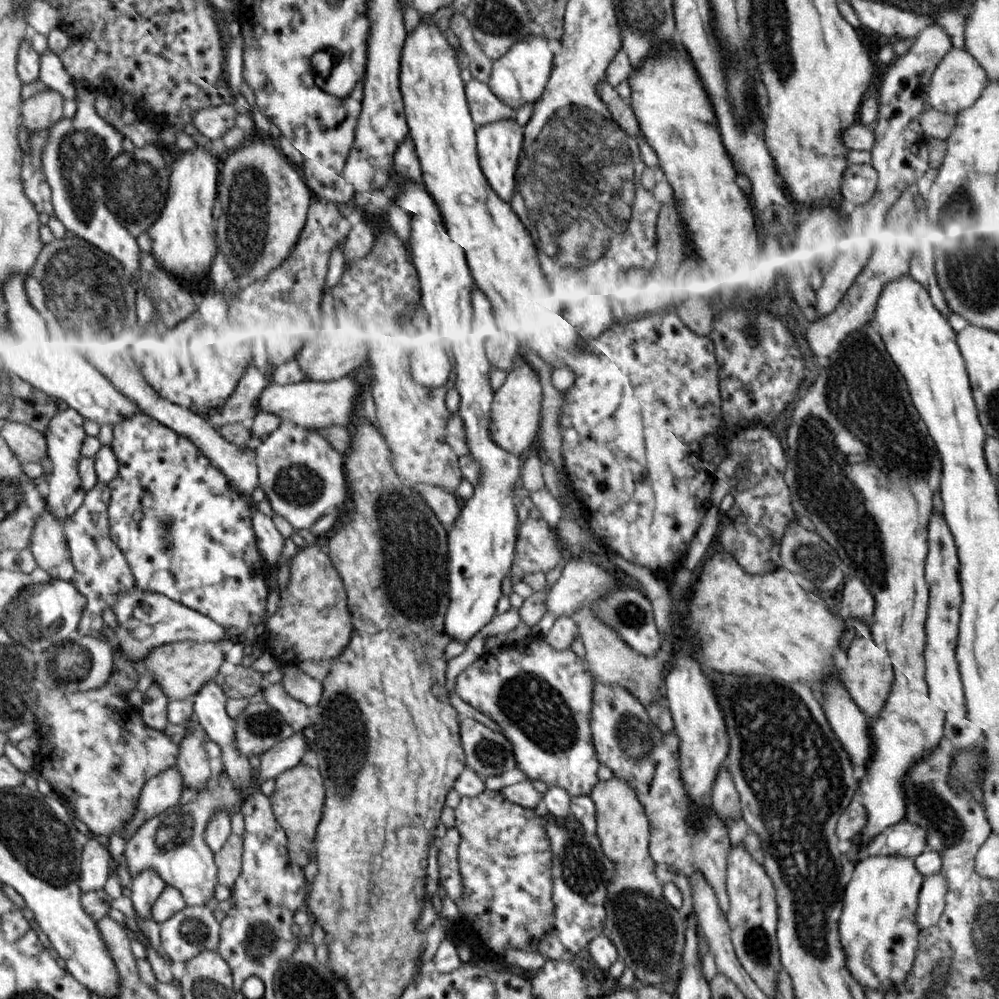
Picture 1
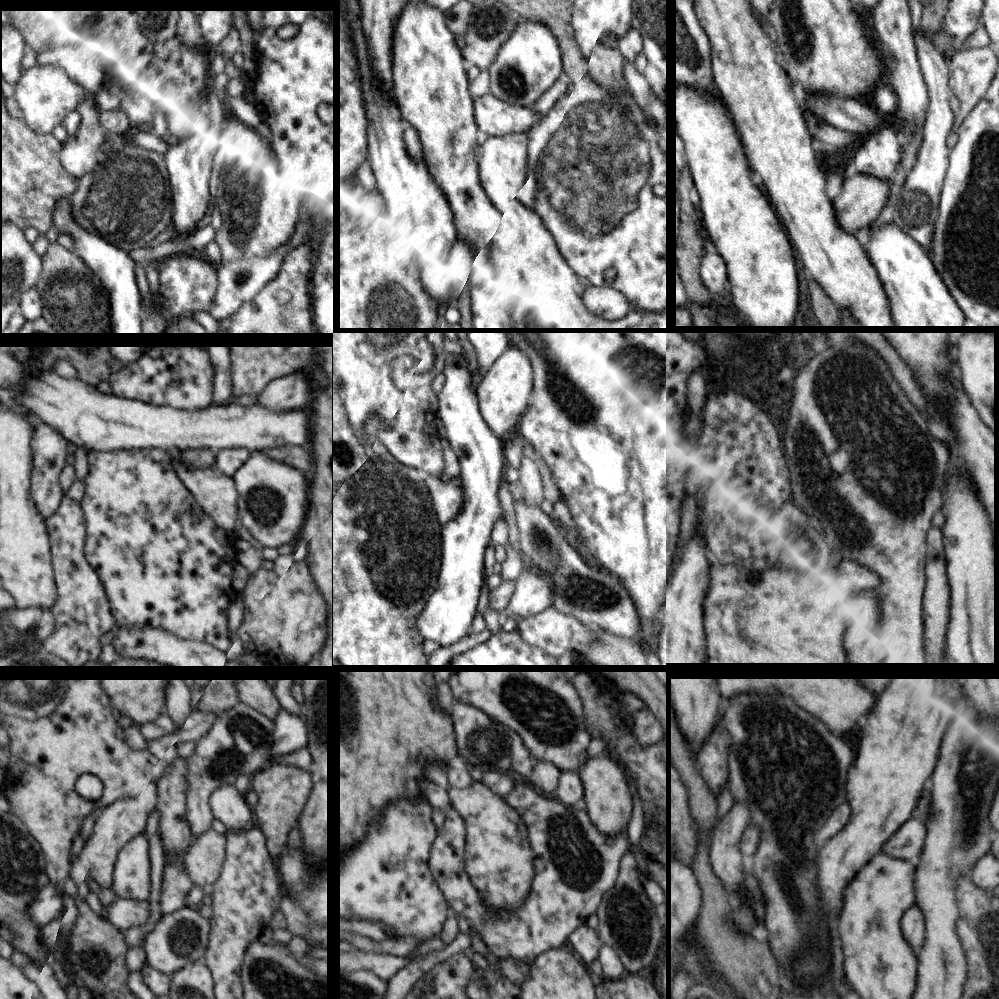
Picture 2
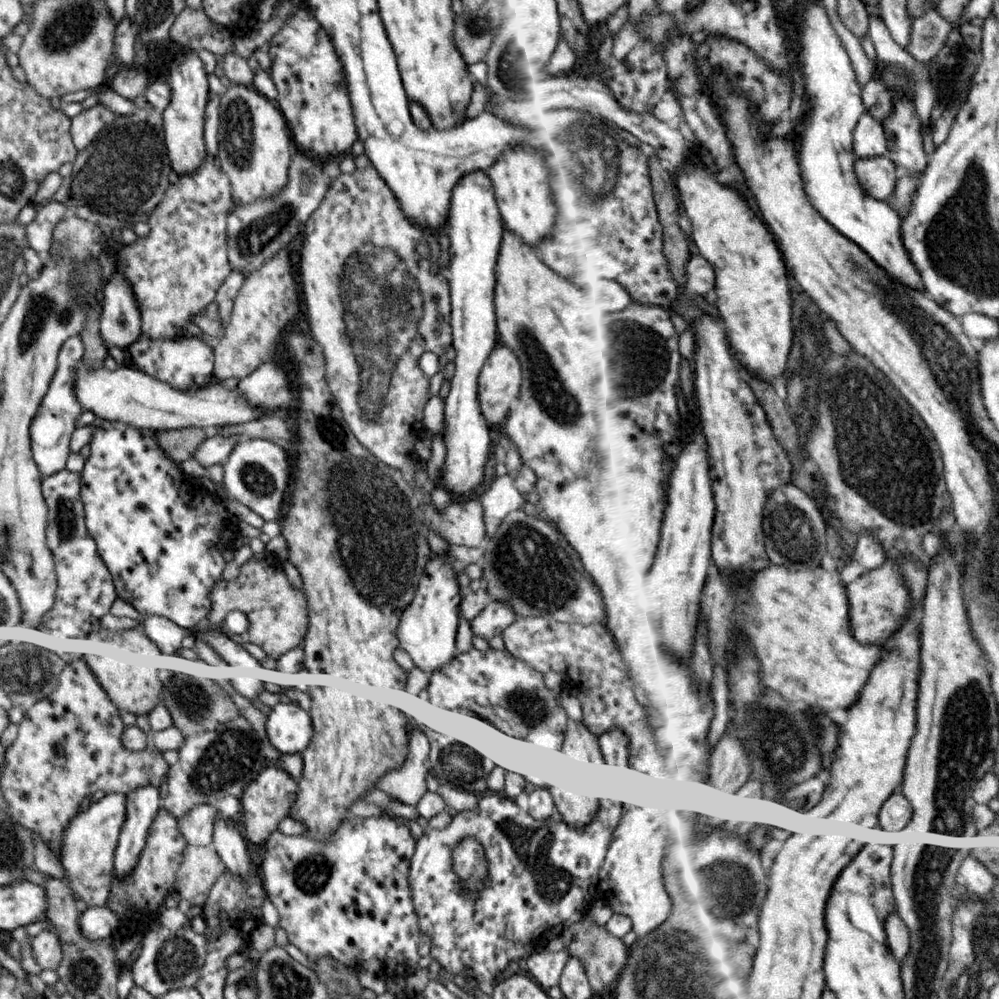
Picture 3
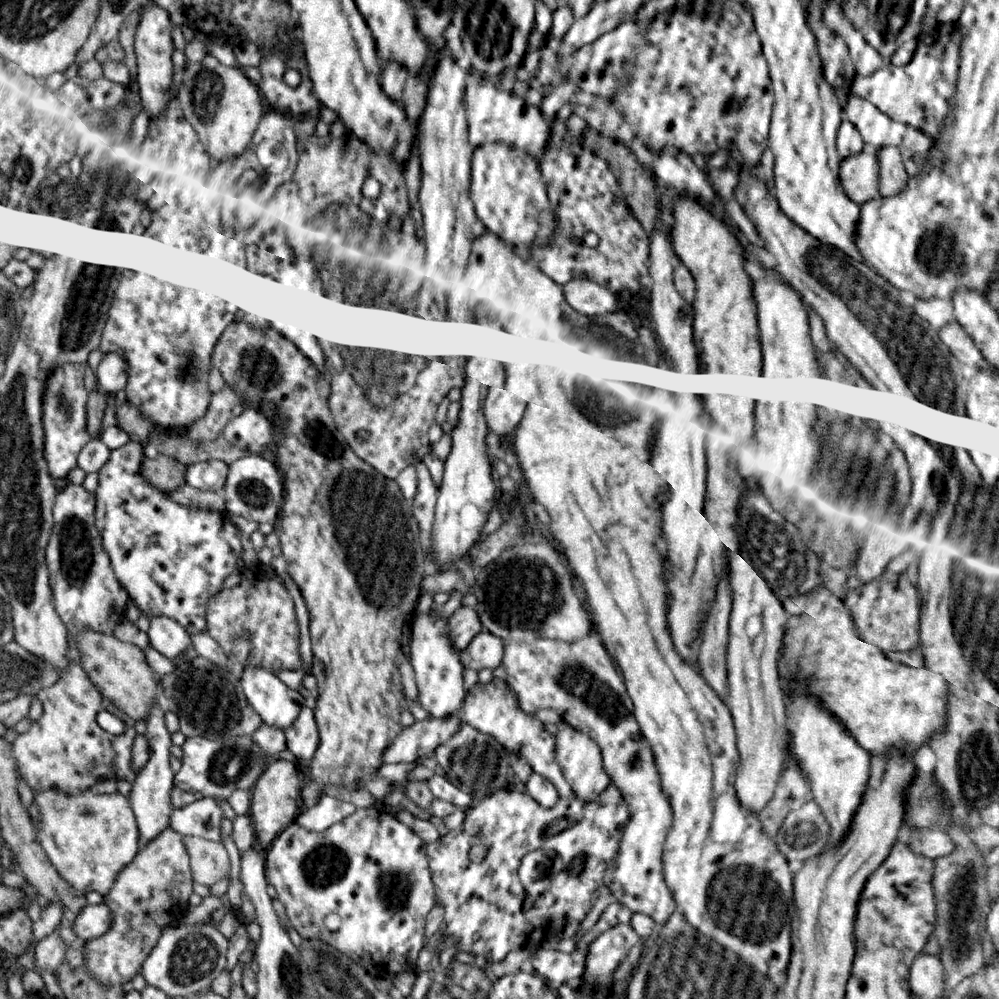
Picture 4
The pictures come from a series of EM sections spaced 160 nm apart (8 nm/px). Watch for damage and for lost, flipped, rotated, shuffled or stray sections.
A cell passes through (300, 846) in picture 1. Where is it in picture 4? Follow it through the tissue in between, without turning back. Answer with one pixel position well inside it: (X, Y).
(274, 800)

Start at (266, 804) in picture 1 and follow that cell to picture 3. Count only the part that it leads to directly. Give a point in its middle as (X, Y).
(233, 908)

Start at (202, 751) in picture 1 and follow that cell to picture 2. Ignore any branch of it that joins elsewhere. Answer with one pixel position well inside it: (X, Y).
(175, 832)

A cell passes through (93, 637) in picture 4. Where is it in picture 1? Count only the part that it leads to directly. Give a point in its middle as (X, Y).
(182, 669)

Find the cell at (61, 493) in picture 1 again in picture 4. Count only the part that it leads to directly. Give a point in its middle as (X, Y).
(66, 433)

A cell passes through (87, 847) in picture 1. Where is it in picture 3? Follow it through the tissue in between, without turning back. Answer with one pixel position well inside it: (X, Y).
(4, 909)

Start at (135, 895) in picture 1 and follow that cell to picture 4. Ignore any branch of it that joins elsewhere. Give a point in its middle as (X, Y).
(151, 799)

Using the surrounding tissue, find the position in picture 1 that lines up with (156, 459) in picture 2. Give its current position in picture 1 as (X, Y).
(174, 440)

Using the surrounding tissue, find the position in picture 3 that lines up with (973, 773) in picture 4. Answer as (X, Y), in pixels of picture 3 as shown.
(954, 742)

